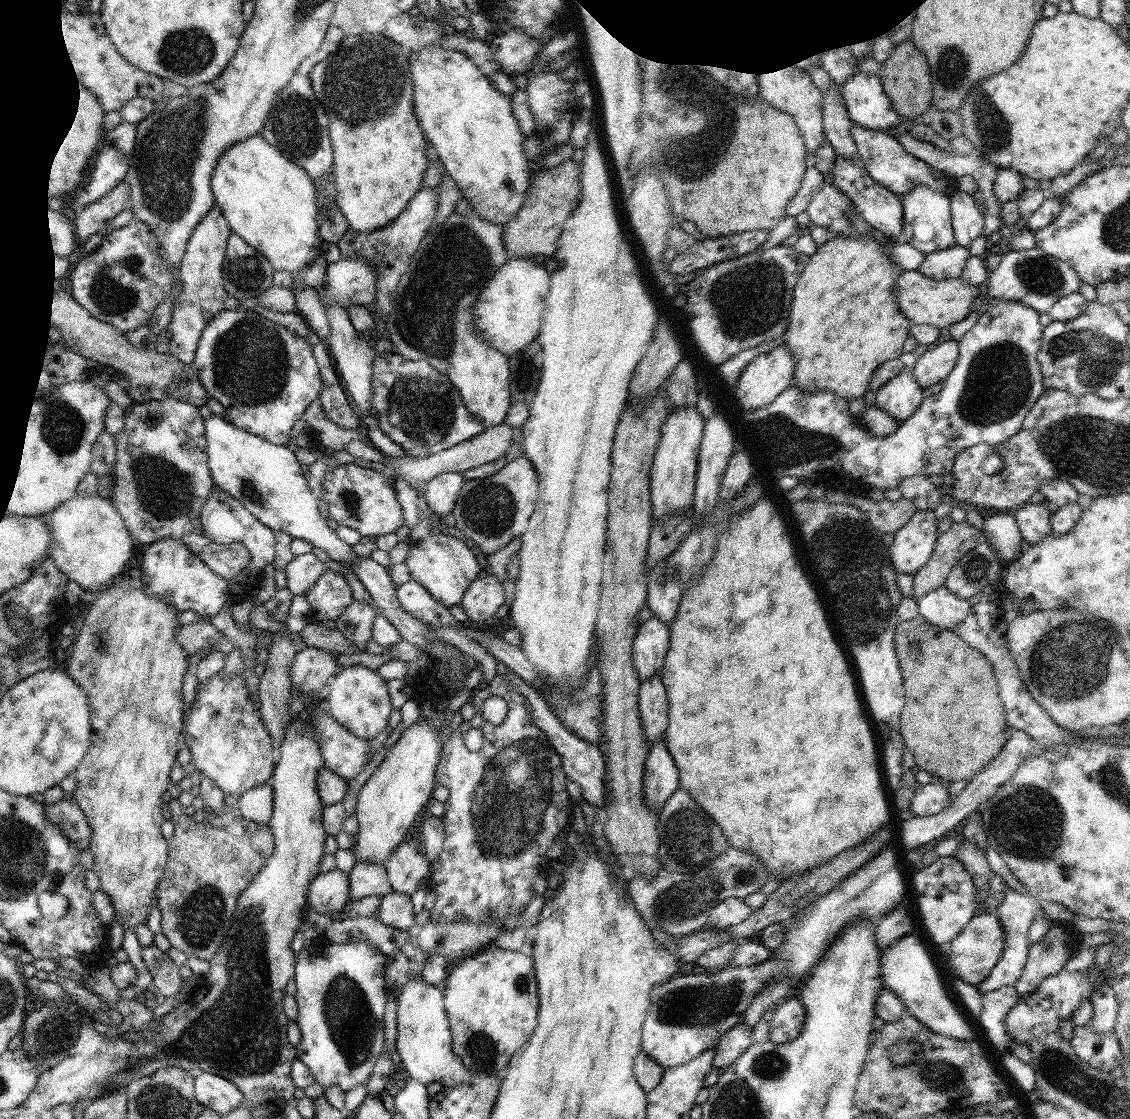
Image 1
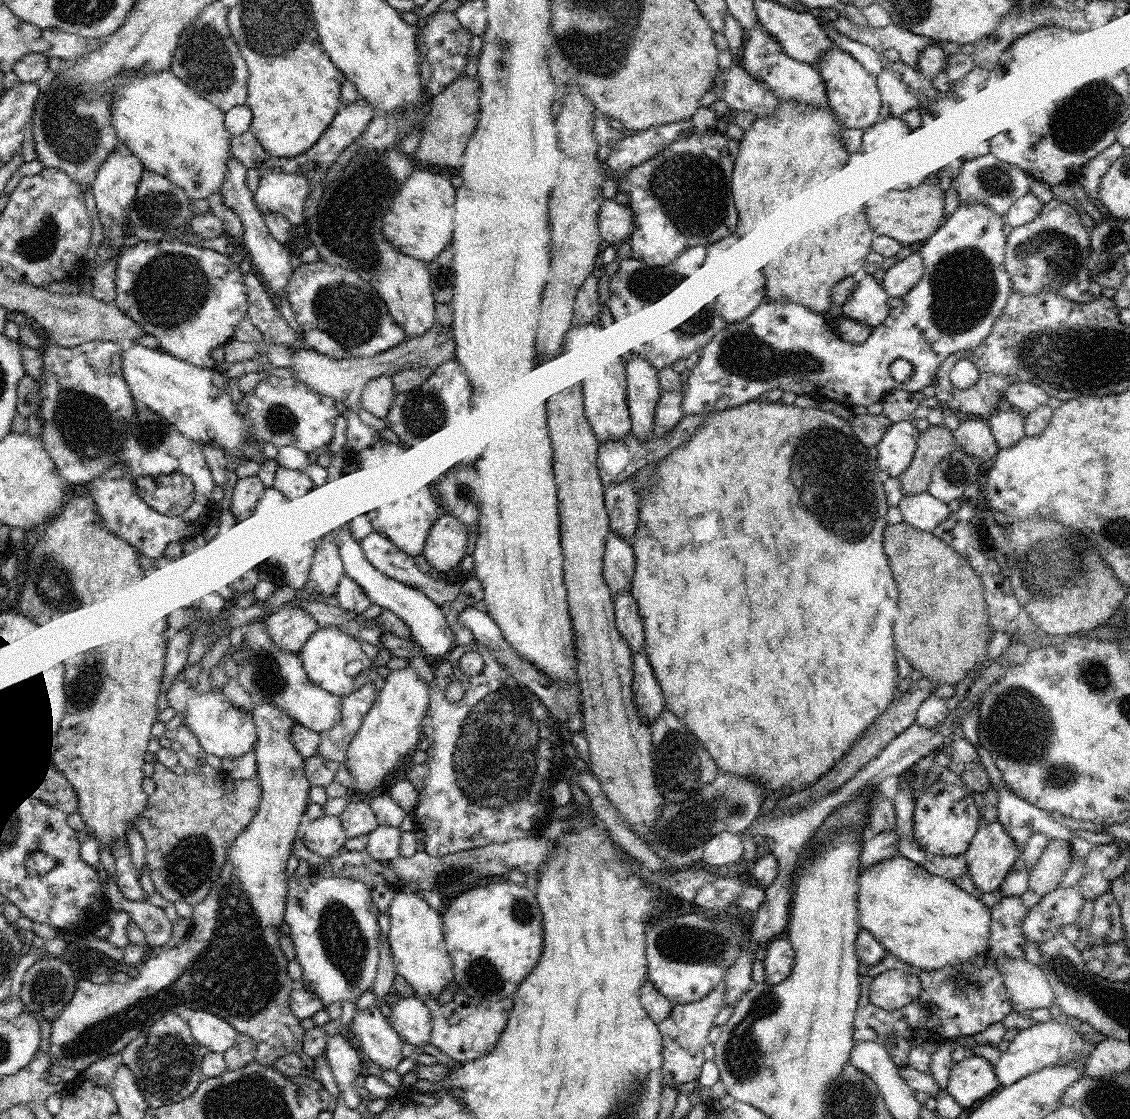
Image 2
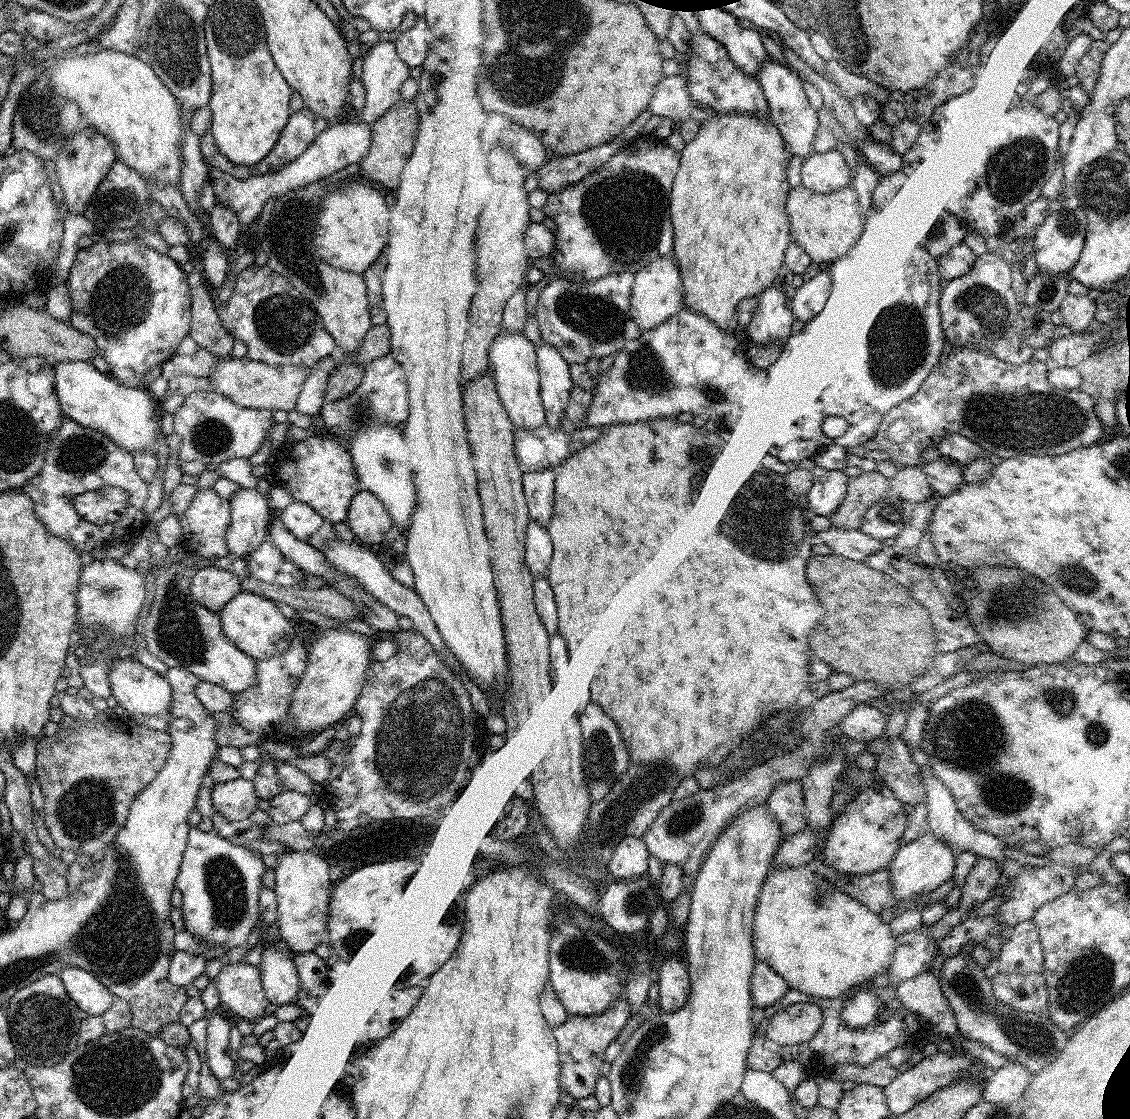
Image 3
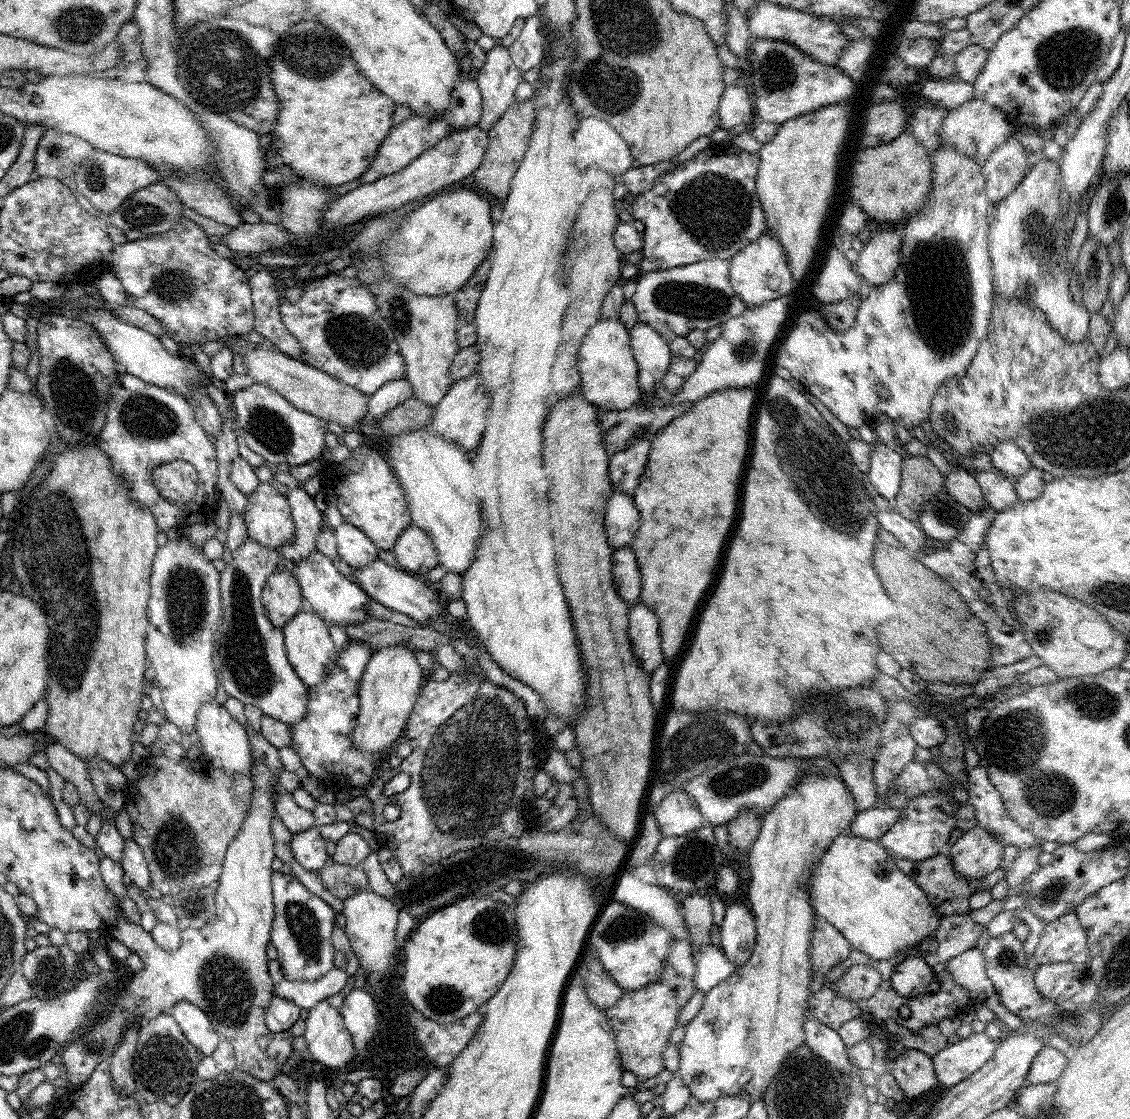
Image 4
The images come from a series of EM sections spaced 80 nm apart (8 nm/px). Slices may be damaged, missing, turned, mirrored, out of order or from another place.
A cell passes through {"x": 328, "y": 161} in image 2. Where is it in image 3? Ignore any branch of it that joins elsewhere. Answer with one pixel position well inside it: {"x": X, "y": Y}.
{"x": 300, "y": 130}

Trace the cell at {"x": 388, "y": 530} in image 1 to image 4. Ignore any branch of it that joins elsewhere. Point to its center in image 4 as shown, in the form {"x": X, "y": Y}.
{"x": 273, "y": 428}

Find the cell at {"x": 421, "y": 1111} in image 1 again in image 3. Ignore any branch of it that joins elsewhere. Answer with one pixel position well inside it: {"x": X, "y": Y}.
{"x": 281, "y": 982}

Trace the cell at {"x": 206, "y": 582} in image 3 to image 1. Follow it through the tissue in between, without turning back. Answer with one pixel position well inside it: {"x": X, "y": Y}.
{"x": 312, "y": 668}

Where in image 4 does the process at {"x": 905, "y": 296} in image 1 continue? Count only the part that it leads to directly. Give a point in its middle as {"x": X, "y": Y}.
{"x": 888, "y": 183}

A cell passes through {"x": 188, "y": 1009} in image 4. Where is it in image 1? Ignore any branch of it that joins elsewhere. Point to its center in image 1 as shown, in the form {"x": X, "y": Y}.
{"x": 216, "y": 1094}

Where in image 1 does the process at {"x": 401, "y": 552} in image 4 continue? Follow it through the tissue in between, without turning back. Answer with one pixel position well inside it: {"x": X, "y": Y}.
{"x": 486, "y": 596}

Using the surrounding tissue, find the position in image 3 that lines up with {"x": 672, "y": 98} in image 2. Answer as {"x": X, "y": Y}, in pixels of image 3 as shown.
{"x": 616, "y": 116}

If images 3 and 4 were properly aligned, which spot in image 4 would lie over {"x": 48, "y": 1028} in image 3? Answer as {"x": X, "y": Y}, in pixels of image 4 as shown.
{"x": 169, "y": 1068}

